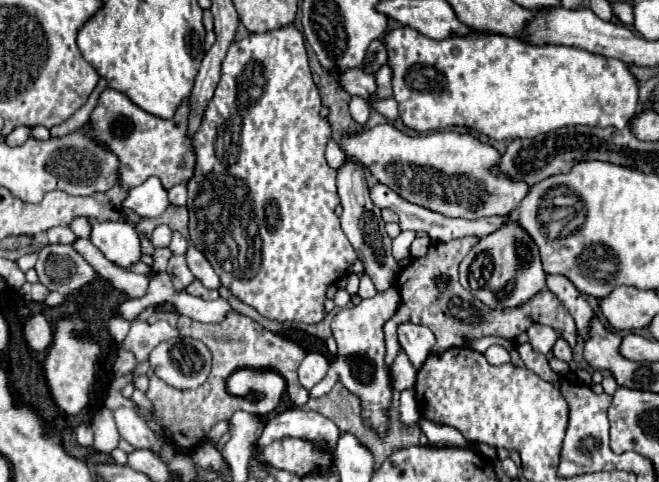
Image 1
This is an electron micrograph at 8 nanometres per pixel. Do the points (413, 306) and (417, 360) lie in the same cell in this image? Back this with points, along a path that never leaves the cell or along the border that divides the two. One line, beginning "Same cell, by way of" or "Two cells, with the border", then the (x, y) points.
Two cells, with the border (401, 349), (397, 337), (397, 327), (398, 324), (409, 322), (428, 327), (432, 330), (433, 335), (436, 335), (437, 342), (432, 346), (430, 353)

